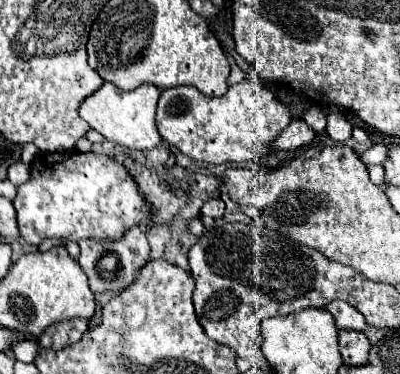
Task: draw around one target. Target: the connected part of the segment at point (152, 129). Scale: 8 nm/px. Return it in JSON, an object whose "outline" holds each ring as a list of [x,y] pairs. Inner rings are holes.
{"outline":[[[104,81],[94,95],[88,95],[84,103],[80,103],[78,113],[94,131],[102,133],[108,141],[114,141],[128,149],[144,151],[144,149],[154,149],[162,141],[154,121],[158,97],[160,97],[160,89],[150,83],[140,85],[134,91],[122,91],[116,85]]]}

